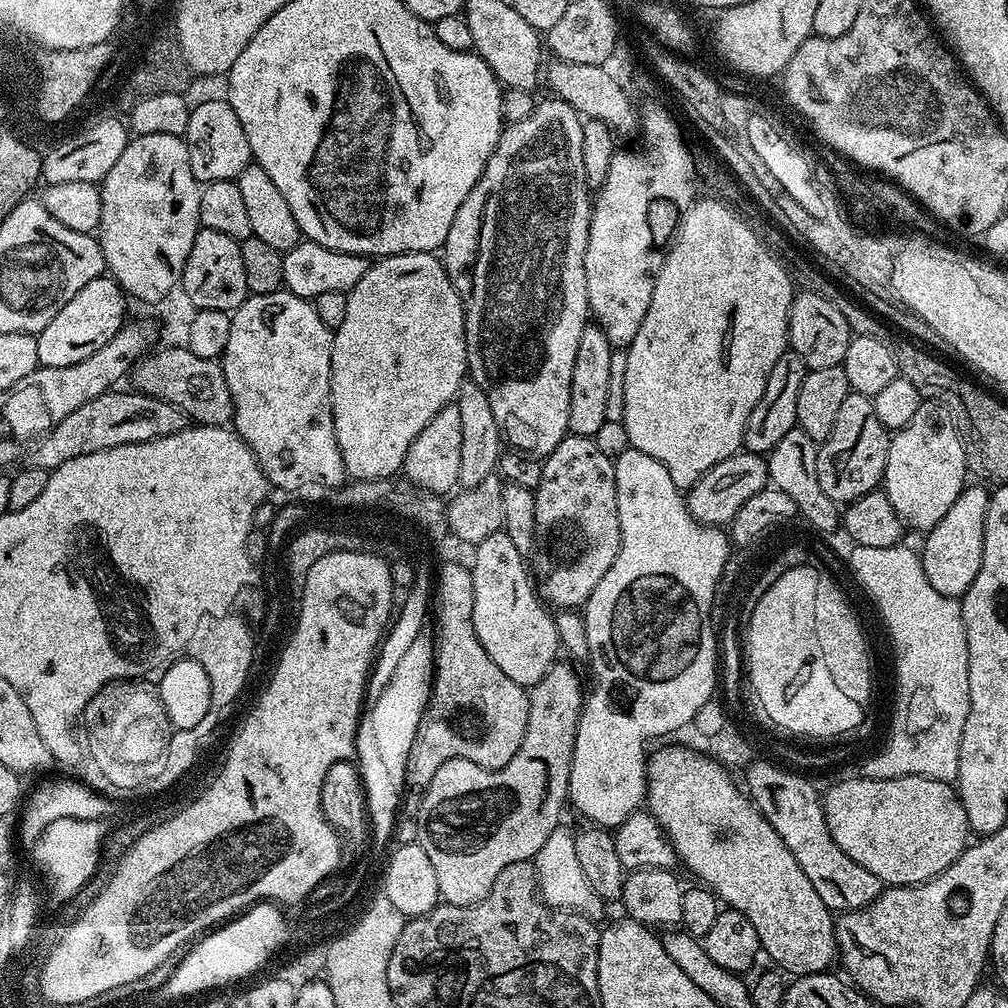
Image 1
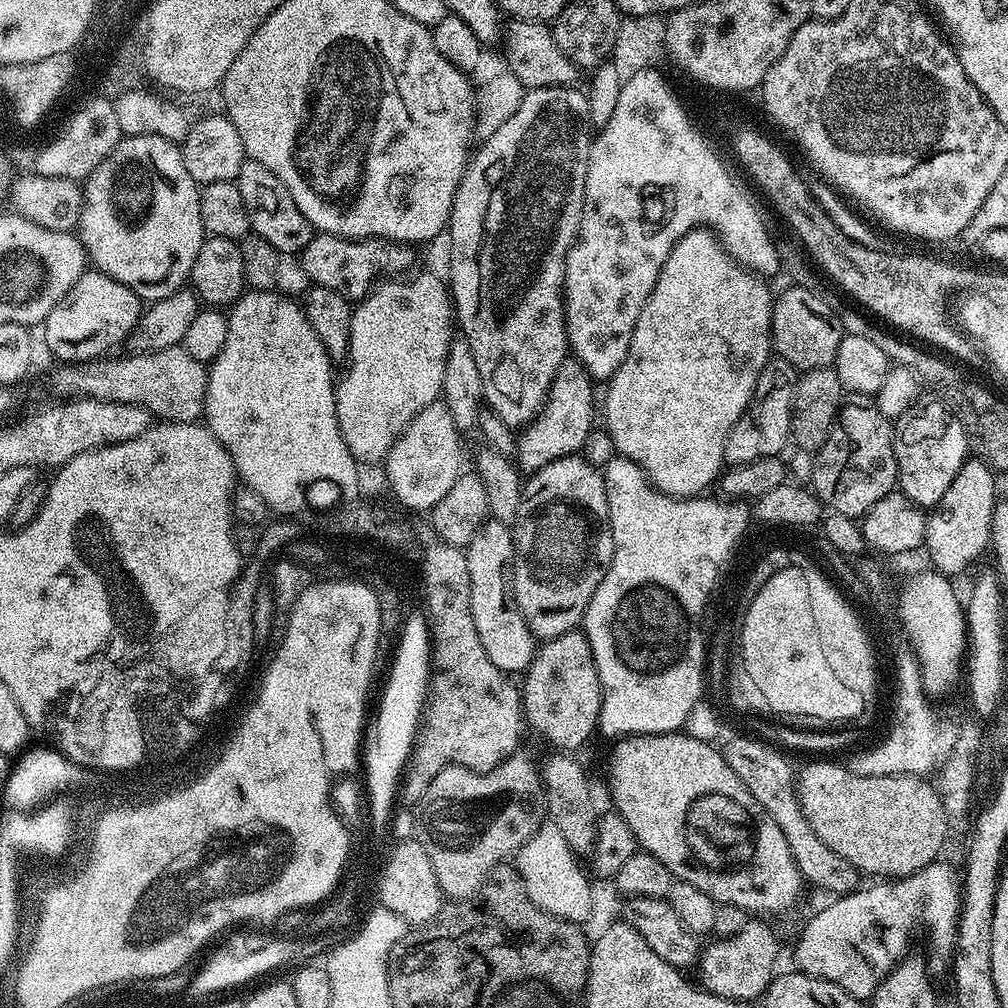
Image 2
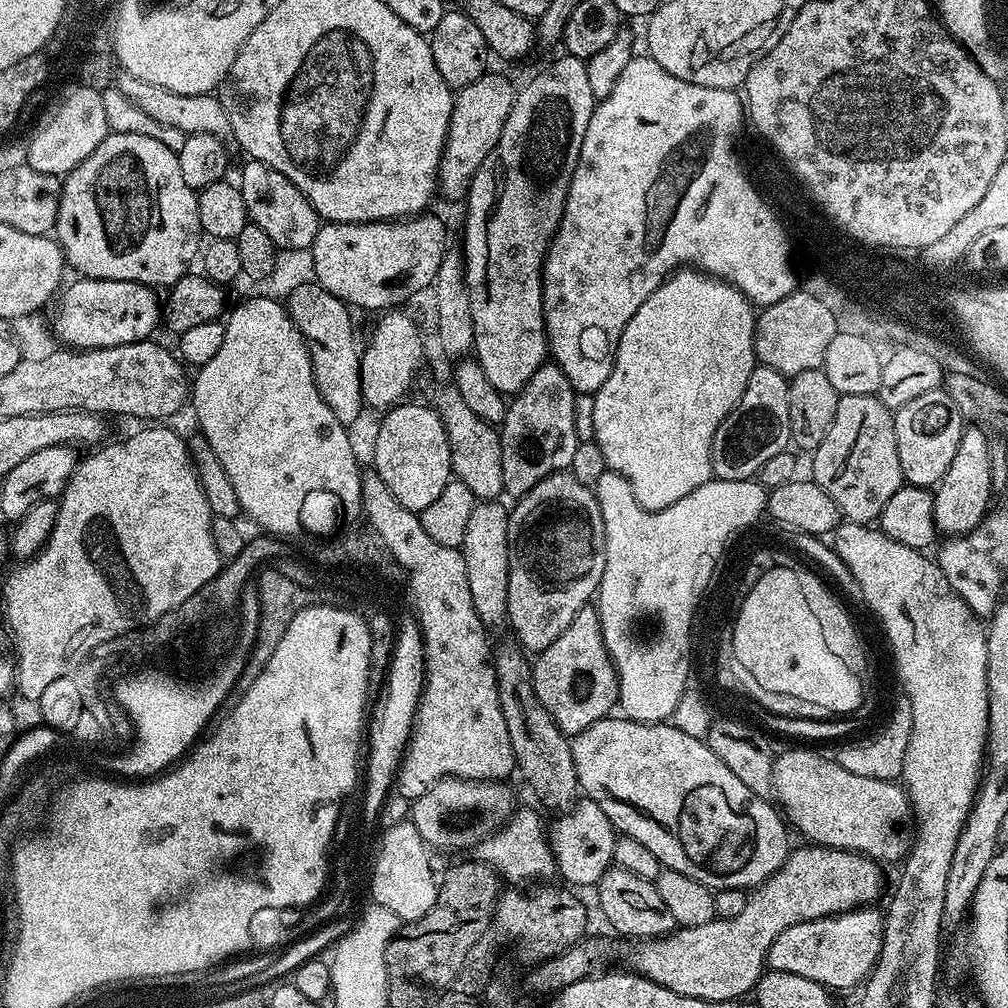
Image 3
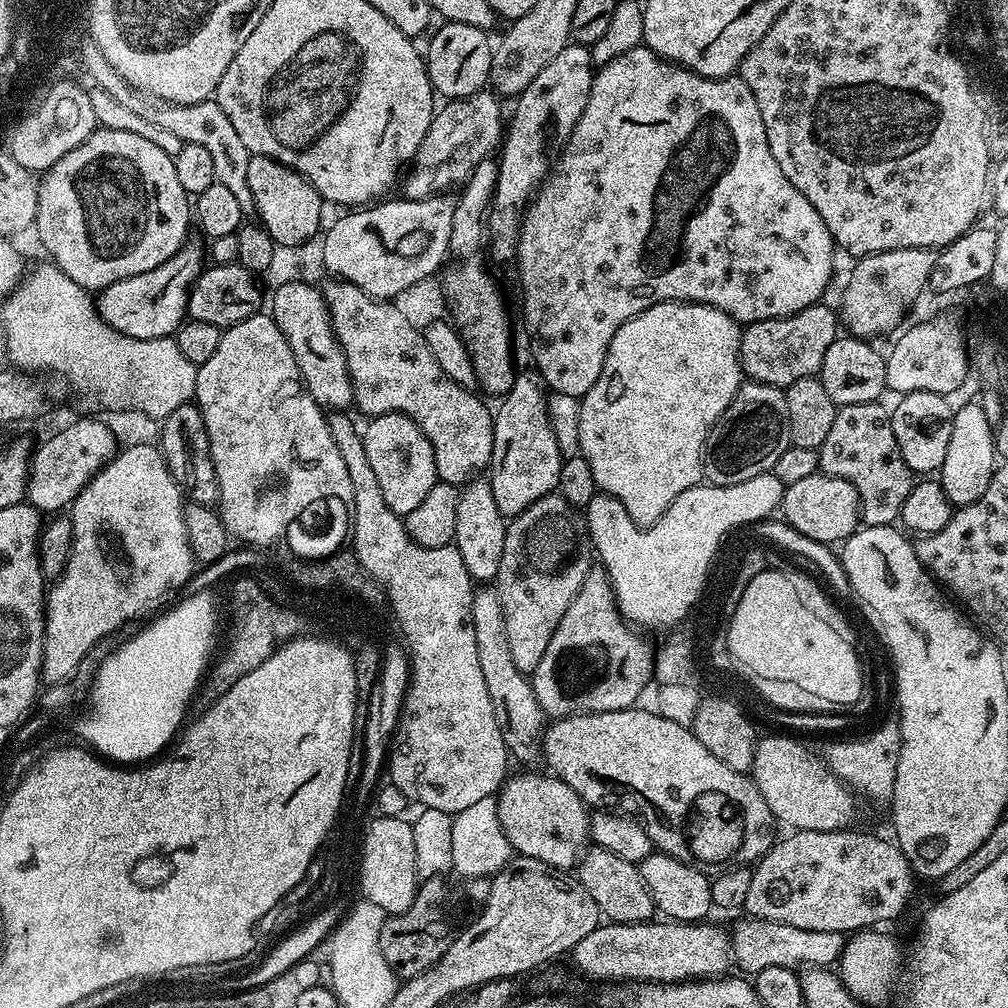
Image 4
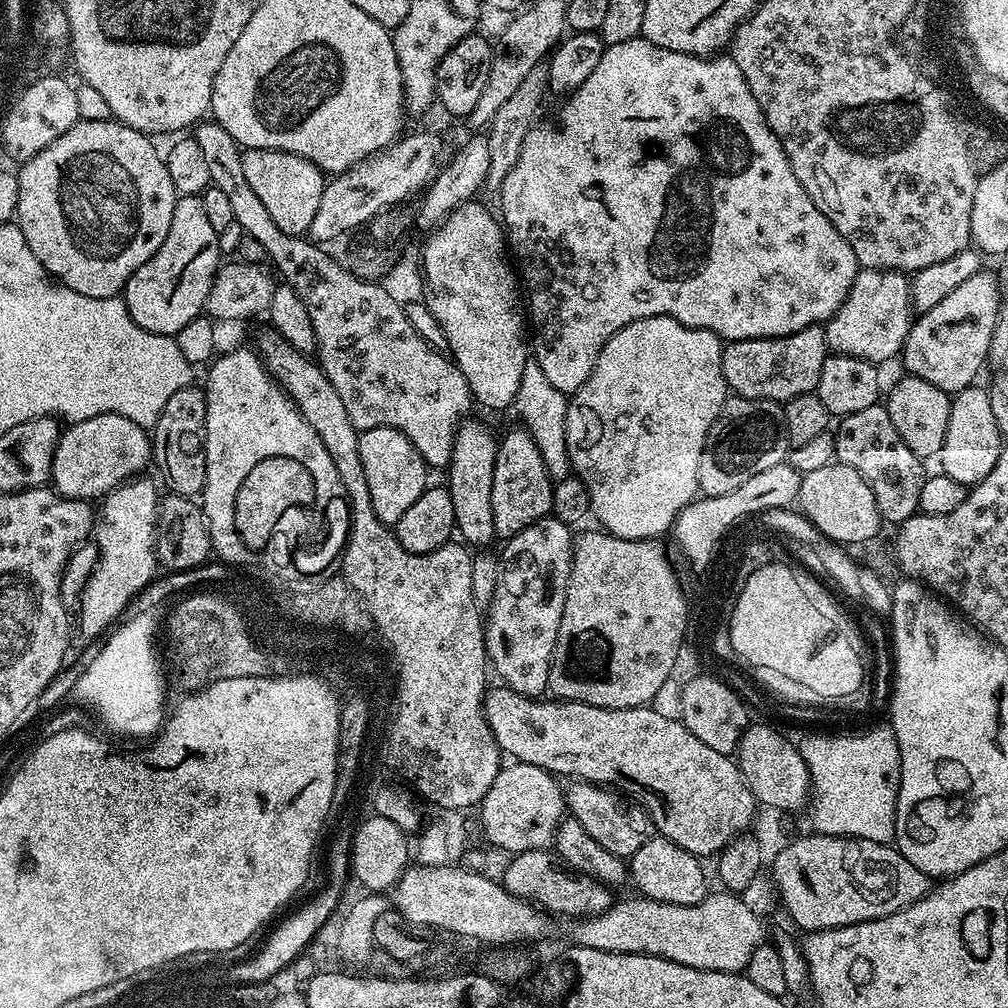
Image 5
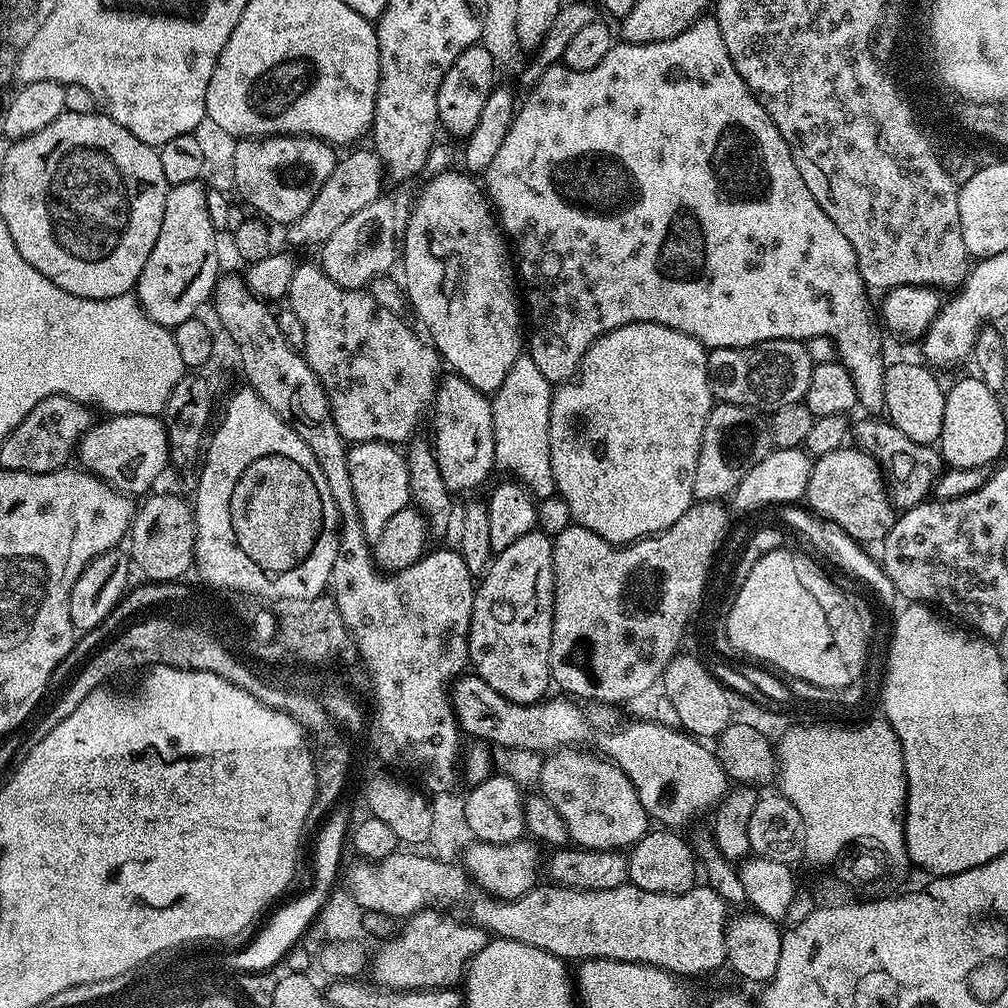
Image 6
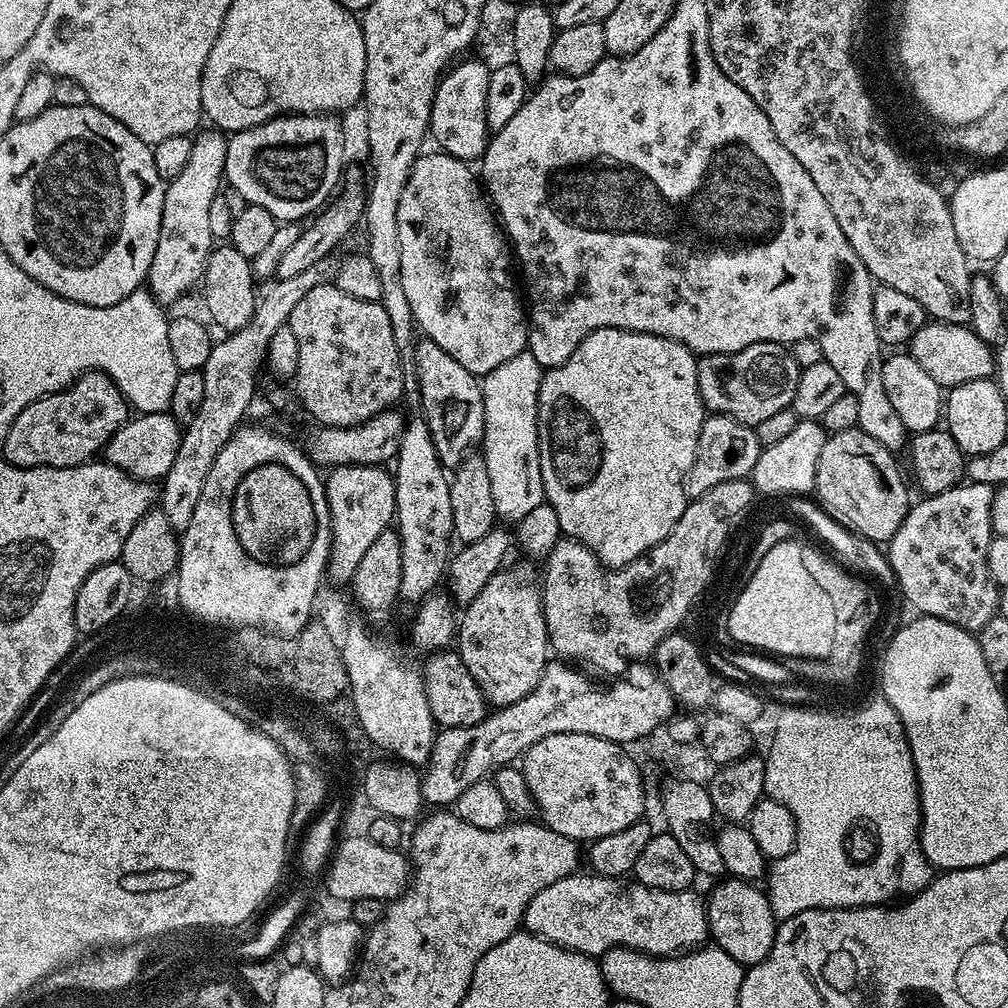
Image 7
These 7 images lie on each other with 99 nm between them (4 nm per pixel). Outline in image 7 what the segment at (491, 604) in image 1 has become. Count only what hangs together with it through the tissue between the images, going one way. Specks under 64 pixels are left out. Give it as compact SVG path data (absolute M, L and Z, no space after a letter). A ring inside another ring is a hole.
M420 338L416 344L416 384L420 387L419 411L430 430L434 450L445 469L455 470L470 455L472 448L484 438L484 395L480 389L481 381L466 370L462 362L450 358L442 346L433 340Z

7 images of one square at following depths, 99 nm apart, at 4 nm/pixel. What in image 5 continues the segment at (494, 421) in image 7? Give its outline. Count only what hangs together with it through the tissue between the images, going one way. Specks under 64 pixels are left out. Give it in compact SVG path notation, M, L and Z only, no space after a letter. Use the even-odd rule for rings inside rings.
M534 358L522 366L522 382L518 382L518 394L514 413L525 432L529 432L546 462L546 470L553 481L566 478L572 472L572 463L566 450L566 410L569 397L562 390L554 390L552 383L542 374L542 366Z

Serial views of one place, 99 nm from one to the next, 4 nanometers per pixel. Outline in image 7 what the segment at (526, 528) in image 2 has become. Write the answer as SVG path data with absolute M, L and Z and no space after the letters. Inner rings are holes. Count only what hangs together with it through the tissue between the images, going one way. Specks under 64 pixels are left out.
M512 568L509 572L501 570L488 579L486 586L482 586L478 598L463 605L459 613L455 651L460 653L466 670L470 670L470 678L474 678L482 690L485 701L496 708L505 708L508 704L518 702L518 698L526 698L526 694L538 686L538 678L542 678L545 666L550 663L544 603L540 594L541 589L532 585L531 578L522 569Z

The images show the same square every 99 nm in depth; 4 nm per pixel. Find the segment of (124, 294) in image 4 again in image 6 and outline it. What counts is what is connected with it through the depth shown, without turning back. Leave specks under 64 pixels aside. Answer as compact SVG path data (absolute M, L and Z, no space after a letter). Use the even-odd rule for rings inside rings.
M195 180L169 187L166 210L162 214L162 230L158 230L158 242L154 242L154 250L150 250L150 258L146 258L146 266L142 266L142 274L134 289L135 298L144 313L164 328L173 329L193 319L197 307L211 300L212 291L216 289L217 279L222 272L220 256L216 253L218 229L210 222L210 210L206 210L208 188L202 185L200 180Z

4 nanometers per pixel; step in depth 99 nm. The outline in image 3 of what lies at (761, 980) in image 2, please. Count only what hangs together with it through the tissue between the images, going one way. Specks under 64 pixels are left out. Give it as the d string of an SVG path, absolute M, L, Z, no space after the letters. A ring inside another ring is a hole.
M804 844L804 847L789 853L784 864L766 882L753 889L747 898L745 909L734 919L720 917L706 922L705 925L679 927L674 932L657 940L643 941L637 945L632 956L631 967L641 976L658 982L659 985L673 990L682 997L698 998L704 1001L737 1000L755 989L763 976L770 946L774 938L783 930L799 922L816 921L818 918L836 916L852 908L867 907L876 902L882 890L883 868L879 861L872 860L857 852L842 851L838 848L826 848L820 845Z

